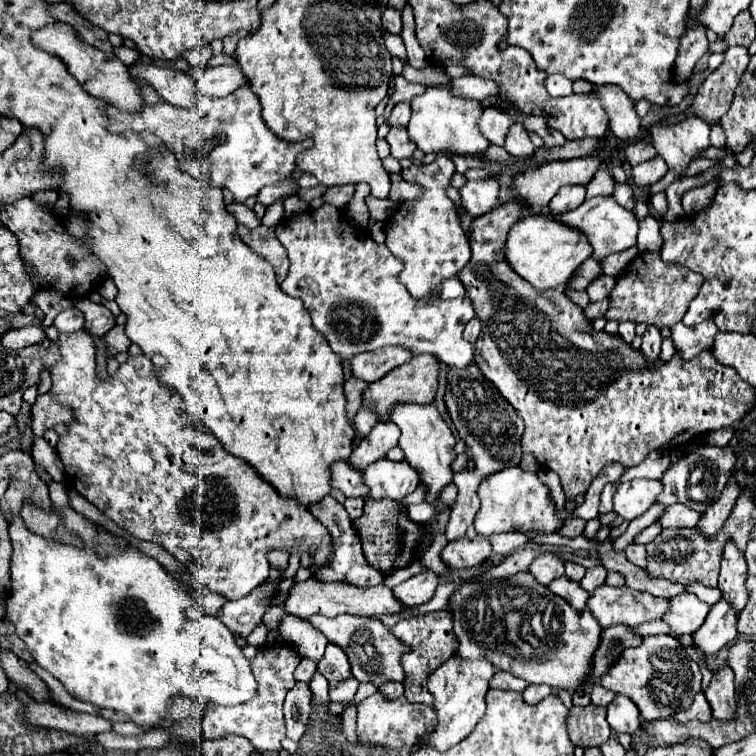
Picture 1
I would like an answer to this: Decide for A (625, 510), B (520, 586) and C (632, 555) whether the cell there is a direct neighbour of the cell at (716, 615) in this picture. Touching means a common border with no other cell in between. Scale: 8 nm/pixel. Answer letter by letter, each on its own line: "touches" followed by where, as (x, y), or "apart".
A: apart
B: apart
C: apart

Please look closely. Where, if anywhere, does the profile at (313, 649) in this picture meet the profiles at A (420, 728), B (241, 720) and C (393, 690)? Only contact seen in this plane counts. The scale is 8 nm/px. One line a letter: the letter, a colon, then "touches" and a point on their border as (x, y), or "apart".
A: apart
B: touches (294, 648)
C: apart

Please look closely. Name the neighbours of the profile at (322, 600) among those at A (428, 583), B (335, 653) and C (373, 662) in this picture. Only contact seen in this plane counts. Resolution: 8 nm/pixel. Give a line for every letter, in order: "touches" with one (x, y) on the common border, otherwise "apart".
A: touches (397, 599)
B: apart
C: touches (341, 614)

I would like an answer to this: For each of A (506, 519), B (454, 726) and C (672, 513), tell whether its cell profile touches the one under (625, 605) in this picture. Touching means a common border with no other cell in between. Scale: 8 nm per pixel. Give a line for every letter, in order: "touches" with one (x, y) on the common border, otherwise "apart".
A: apart
B: apart
C: apart

